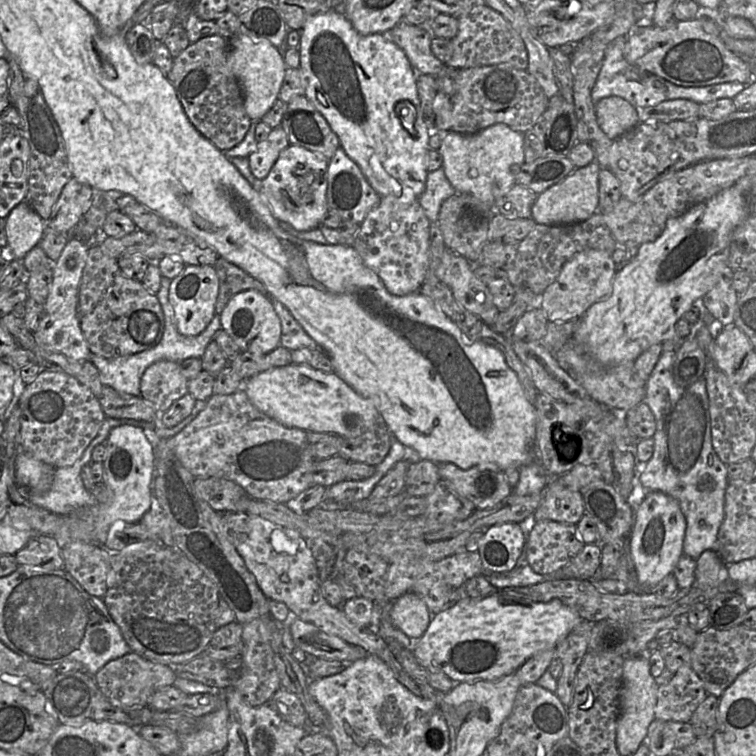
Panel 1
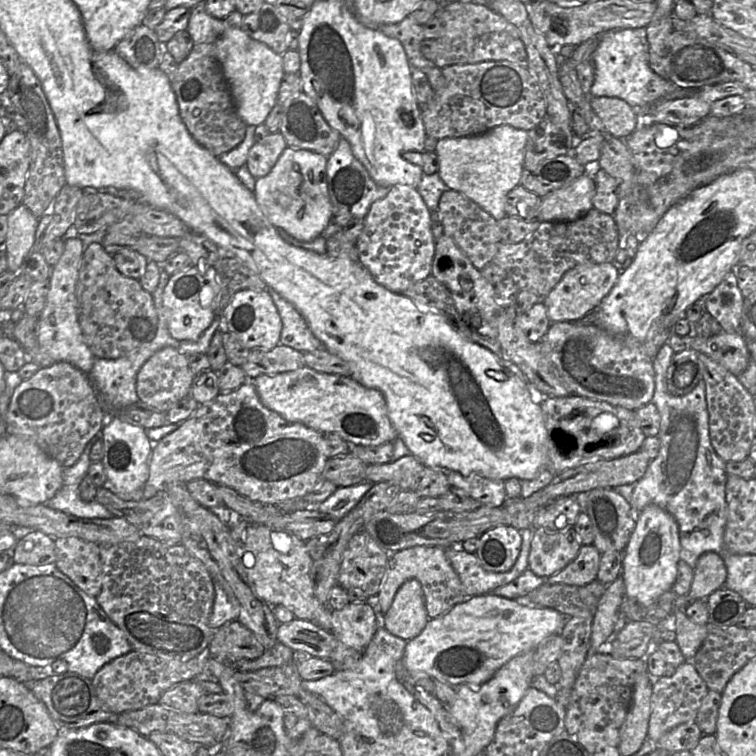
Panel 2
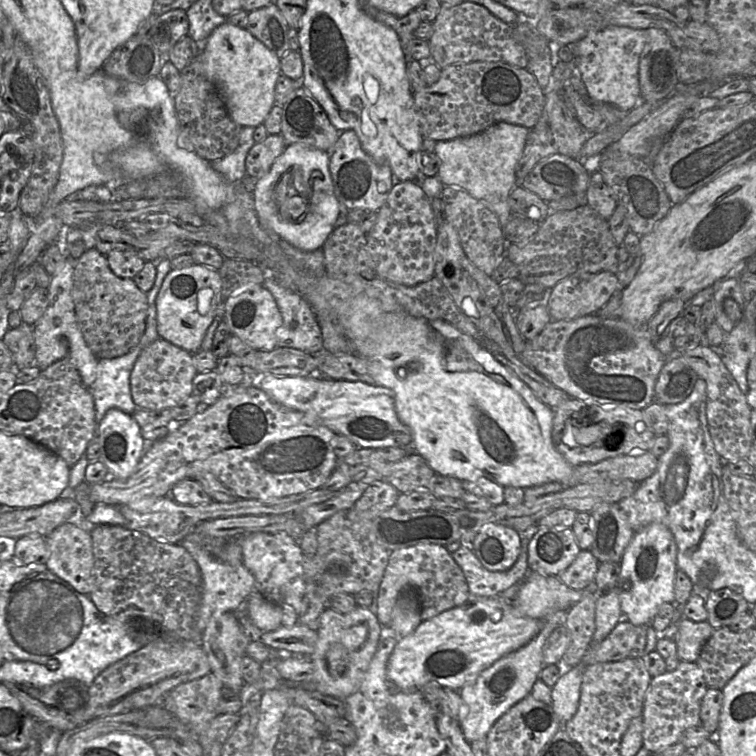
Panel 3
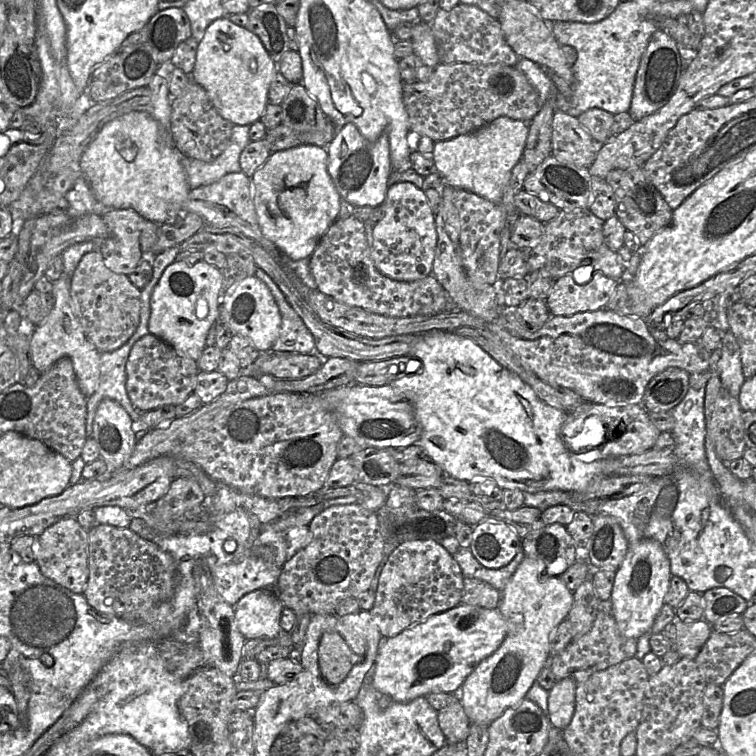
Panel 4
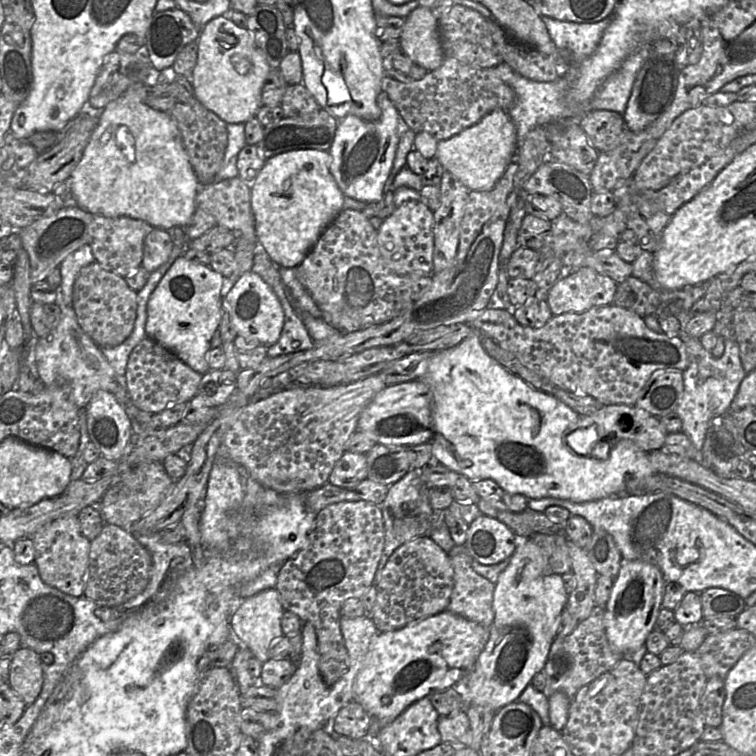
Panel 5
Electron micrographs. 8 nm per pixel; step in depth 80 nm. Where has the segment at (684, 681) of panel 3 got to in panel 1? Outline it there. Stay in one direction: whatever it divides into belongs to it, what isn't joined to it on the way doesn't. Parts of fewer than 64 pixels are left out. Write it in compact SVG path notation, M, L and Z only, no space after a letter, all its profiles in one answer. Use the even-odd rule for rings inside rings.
M683 666L674 674L667 684L658 687L655 719L662 721L690 722L693 713L707 696L708 692L704 687L704 683L692 666Z

